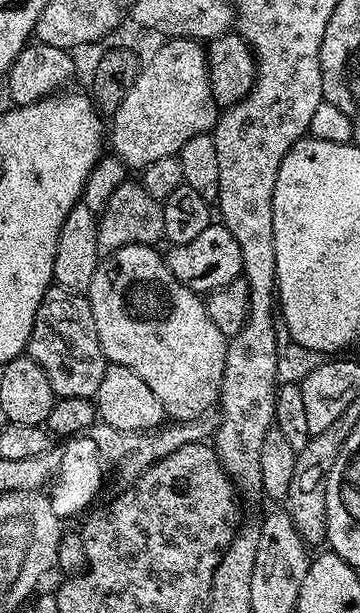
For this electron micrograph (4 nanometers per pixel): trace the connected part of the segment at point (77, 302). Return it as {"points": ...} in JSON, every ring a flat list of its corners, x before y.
{"points":[[55,285,50,287,34,316,26,353,44,371,55,398,97,398,100,379,104,379,108,362,96,335,91,305,83,294]]}

